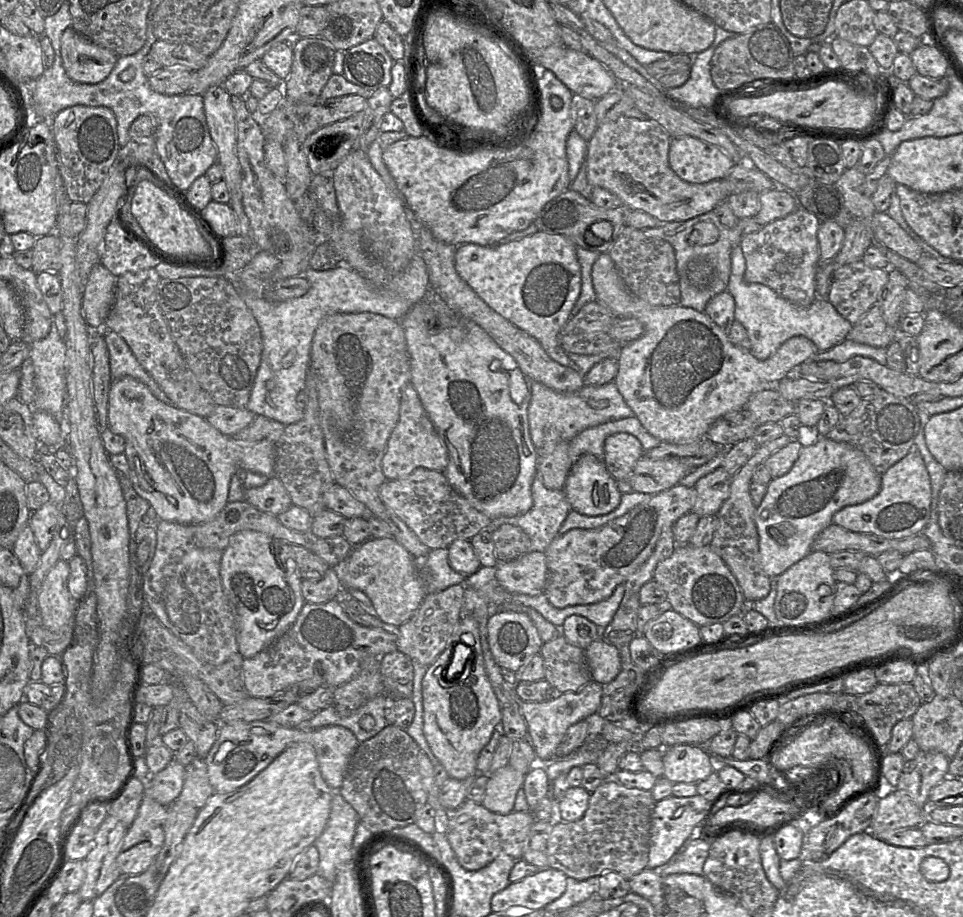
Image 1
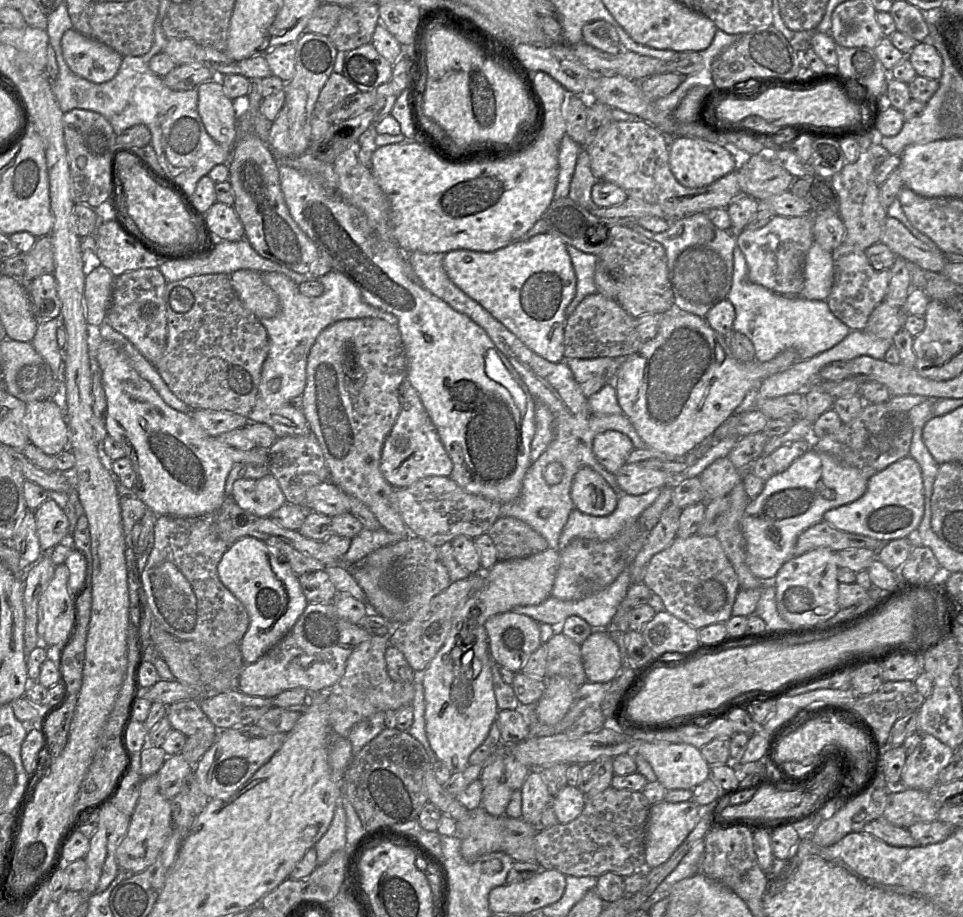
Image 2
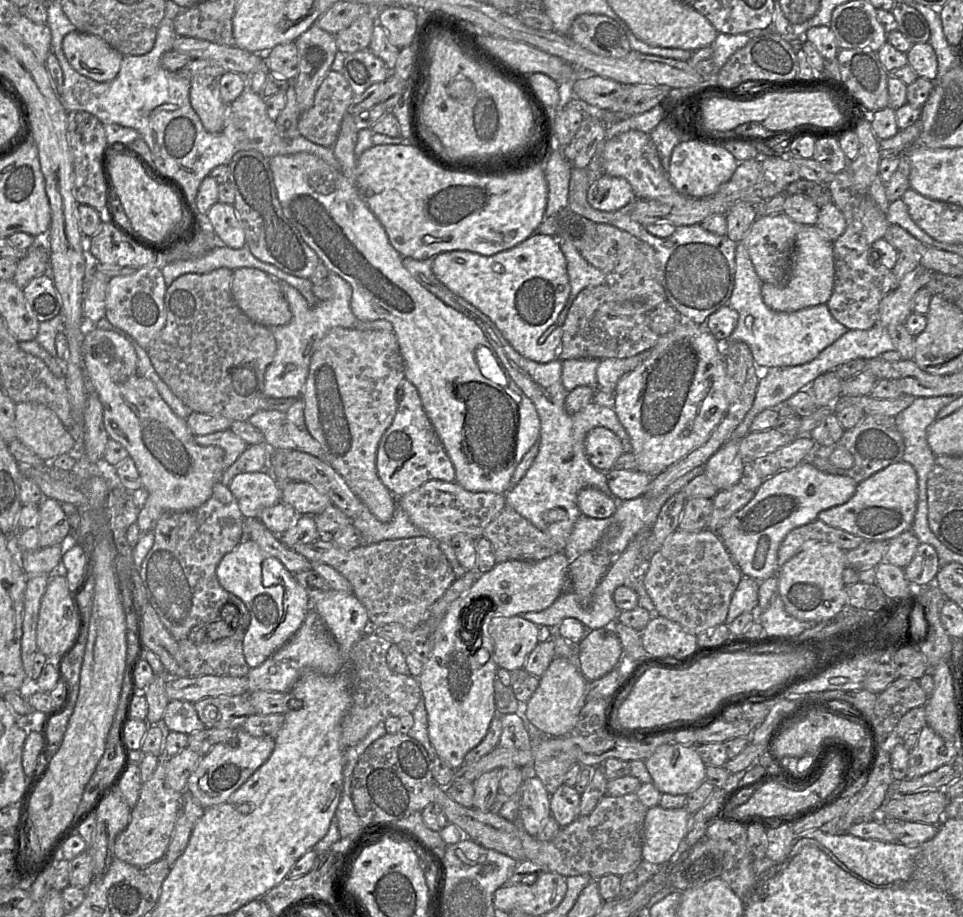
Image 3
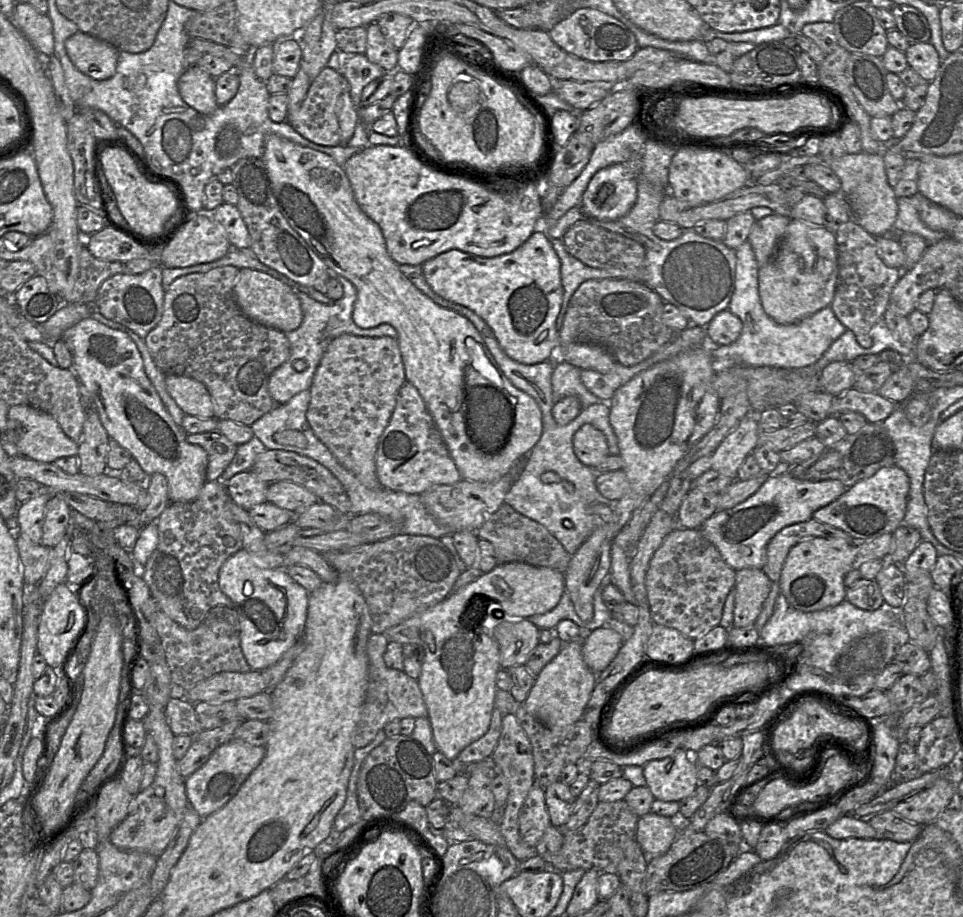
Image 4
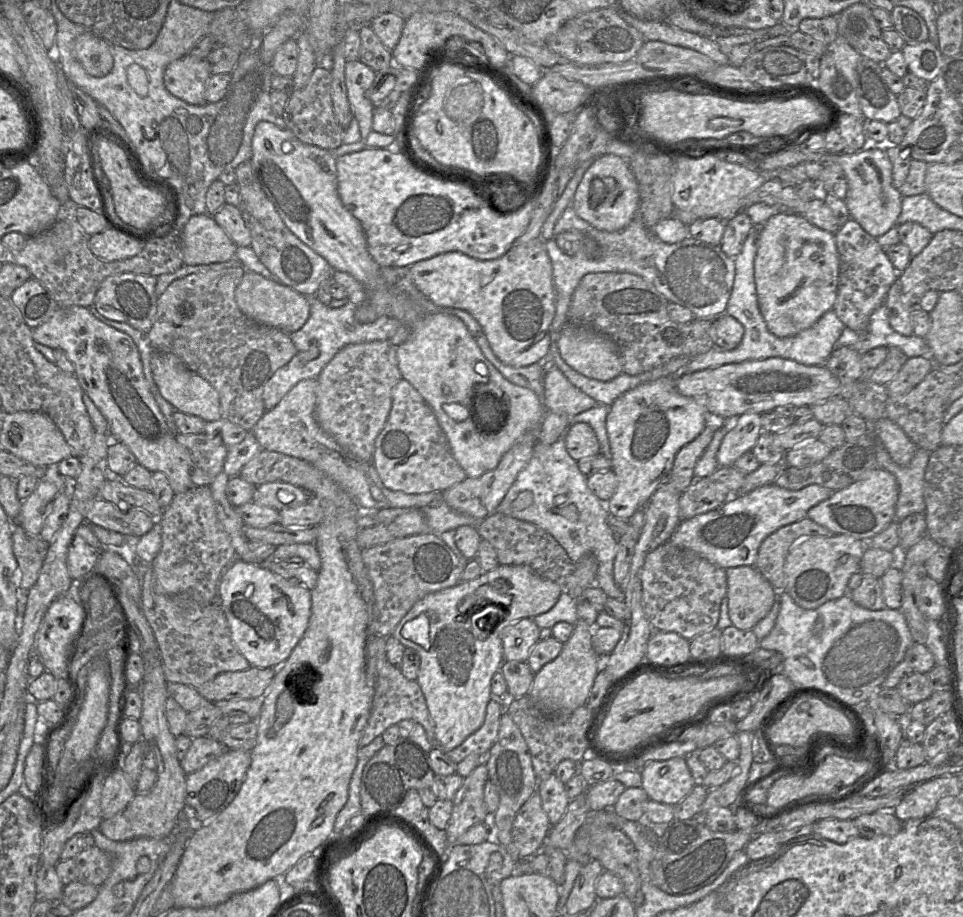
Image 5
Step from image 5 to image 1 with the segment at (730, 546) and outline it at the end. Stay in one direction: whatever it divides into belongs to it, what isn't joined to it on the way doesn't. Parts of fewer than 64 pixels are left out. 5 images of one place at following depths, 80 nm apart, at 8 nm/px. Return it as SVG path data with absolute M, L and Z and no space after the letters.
M820 436L812 444L804 446L791 470L787 474L778 478L773 478L770 481L770 483L767 485L767 491L763 500L755 510L755 524L759 536L760 566L765 574L770 578L780 576L792 565L806 557L812 551L812 544L815 537L823 529L832 524L832 517L837 511L846 506L861 504L878 494L881 488L881 475L882 474L875 470L867 456L861 450L851 444L845 442L836 442L826 438L825 436Z

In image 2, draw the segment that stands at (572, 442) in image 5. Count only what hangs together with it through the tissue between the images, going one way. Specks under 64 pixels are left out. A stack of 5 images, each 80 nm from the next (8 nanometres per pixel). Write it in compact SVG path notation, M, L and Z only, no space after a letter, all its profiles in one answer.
M614 430L597 434L592 444L592 451L596 460L612 474L615 474L626 464L627 457L633 449L631 439Z

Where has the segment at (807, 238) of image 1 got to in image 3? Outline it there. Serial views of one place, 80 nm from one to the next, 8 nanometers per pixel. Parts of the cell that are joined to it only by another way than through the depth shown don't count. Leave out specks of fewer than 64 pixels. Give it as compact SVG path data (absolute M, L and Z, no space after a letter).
M785 213L758 216L739 242L746 248L754 269L763 283L770 283L779 288L787 285L800 226L805 225L799 225Z

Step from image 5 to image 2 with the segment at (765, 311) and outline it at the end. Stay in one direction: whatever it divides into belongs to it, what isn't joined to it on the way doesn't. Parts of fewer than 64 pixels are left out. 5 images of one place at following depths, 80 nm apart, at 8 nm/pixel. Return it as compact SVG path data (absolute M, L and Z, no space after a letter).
M814 241L809 248L804 265L804 285L800 297L808 300L825 301L834 282L832 252Z

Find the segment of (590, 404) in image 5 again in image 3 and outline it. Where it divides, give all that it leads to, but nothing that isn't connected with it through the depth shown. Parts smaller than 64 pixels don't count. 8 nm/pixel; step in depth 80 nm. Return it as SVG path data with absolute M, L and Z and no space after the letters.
M570 359L562 361L562 383L567 392L578 386L596 389L596 370L601 359Z

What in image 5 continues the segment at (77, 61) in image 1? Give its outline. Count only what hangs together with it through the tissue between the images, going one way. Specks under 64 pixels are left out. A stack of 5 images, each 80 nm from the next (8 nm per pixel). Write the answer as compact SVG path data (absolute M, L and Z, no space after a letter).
M86 32L75 40L74 56L84 70L94 77L104 77L114 65L110 44L91 32Z

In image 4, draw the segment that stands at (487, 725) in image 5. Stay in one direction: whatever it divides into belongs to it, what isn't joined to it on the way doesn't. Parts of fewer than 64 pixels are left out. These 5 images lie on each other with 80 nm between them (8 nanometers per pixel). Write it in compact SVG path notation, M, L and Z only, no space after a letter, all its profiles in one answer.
M497 708L493 709L488 731L459 753L457 763L466 765L491 757L501 734L502 716Z

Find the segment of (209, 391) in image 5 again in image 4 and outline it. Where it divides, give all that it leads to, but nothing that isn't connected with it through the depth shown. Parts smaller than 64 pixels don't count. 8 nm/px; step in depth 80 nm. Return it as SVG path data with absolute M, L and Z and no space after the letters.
M166 375L165 385L185 415L202 419L214 418L212 400L204 384L189 377Z

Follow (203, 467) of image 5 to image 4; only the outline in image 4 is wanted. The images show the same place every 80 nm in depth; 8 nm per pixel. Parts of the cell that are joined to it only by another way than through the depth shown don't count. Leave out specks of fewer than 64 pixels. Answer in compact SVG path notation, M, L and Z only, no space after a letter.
M212 431L197 434L187 434L186 441L202 447L208 457L206 481L219 479L235 456L237 445L232 443L220 432Z

